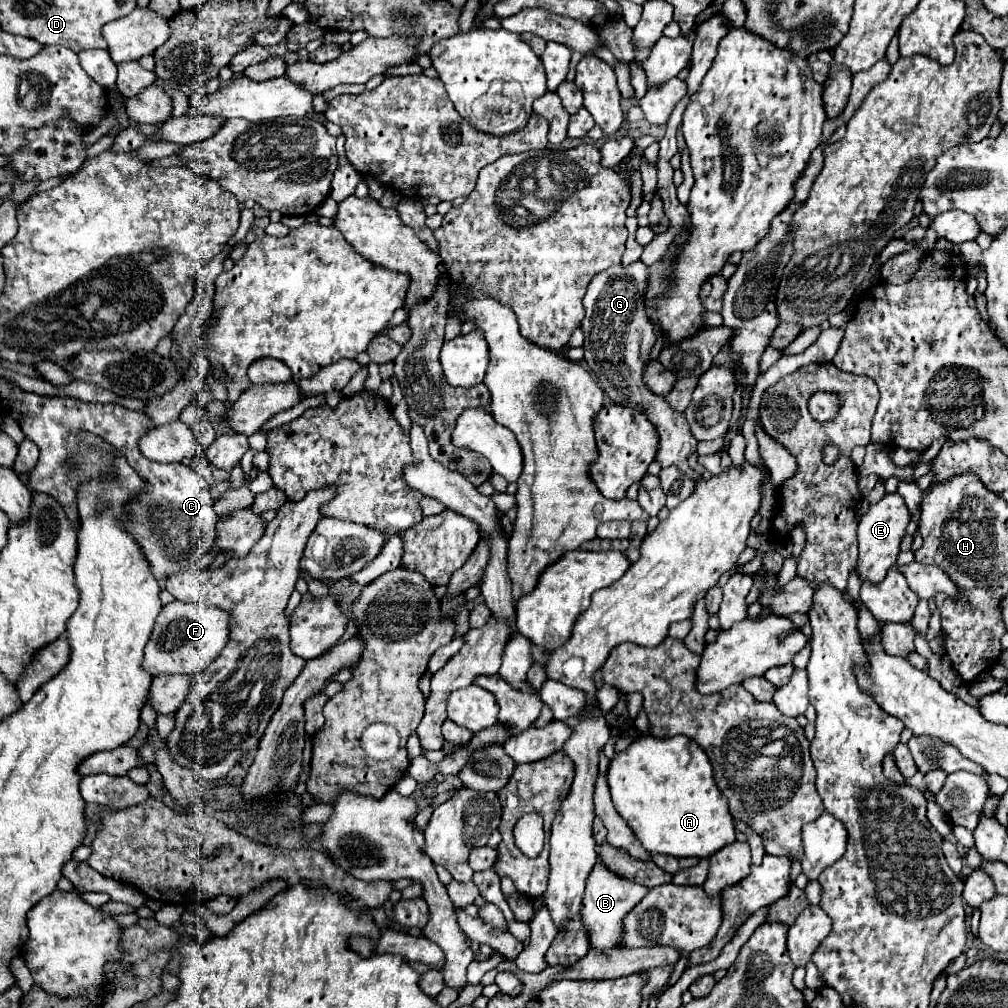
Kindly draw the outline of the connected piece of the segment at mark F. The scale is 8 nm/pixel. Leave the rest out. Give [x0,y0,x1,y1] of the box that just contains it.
[144,601,230,675]

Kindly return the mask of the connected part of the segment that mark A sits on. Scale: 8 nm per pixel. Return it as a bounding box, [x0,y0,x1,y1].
[608,737,736,857]

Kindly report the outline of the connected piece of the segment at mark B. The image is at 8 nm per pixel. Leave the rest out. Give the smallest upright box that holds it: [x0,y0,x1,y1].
[582,861,648,951]

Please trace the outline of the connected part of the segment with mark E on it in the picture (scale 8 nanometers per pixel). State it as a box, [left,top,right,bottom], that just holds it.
[858,493,910,583]

